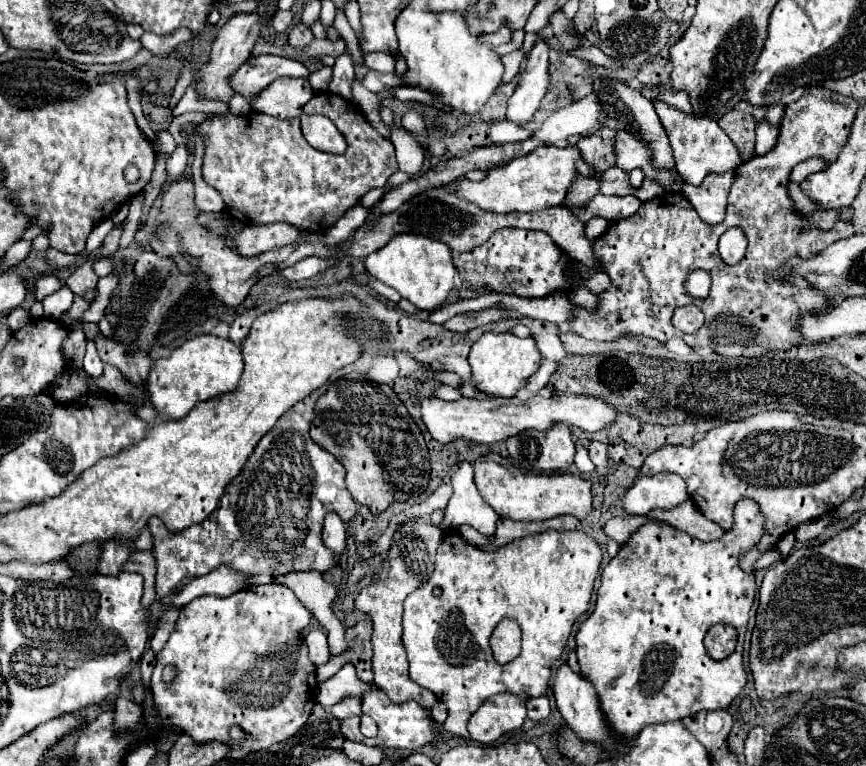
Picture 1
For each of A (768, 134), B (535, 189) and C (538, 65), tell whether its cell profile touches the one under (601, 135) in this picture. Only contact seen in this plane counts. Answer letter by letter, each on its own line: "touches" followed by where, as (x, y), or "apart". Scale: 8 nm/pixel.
A: apart
B: touches (578, 151)
C: apart

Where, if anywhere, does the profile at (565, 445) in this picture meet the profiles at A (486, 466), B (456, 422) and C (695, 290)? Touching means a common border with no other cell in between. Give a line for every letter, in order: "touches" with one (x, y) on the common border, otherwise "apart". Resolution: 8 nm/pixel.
A: touches (538, 471)
B: touches (537, 429)
C: apart

